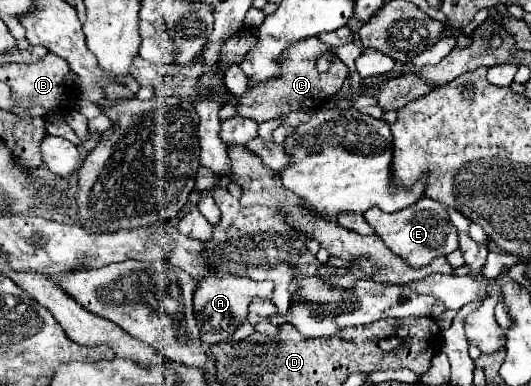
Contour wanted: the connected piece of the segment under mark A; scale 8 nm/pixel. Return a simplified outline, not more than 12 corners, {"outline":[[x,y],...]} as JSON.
{"outline":[[228,272],[198,280],[194,314],[202,342],[228,340],[272,282]]}

